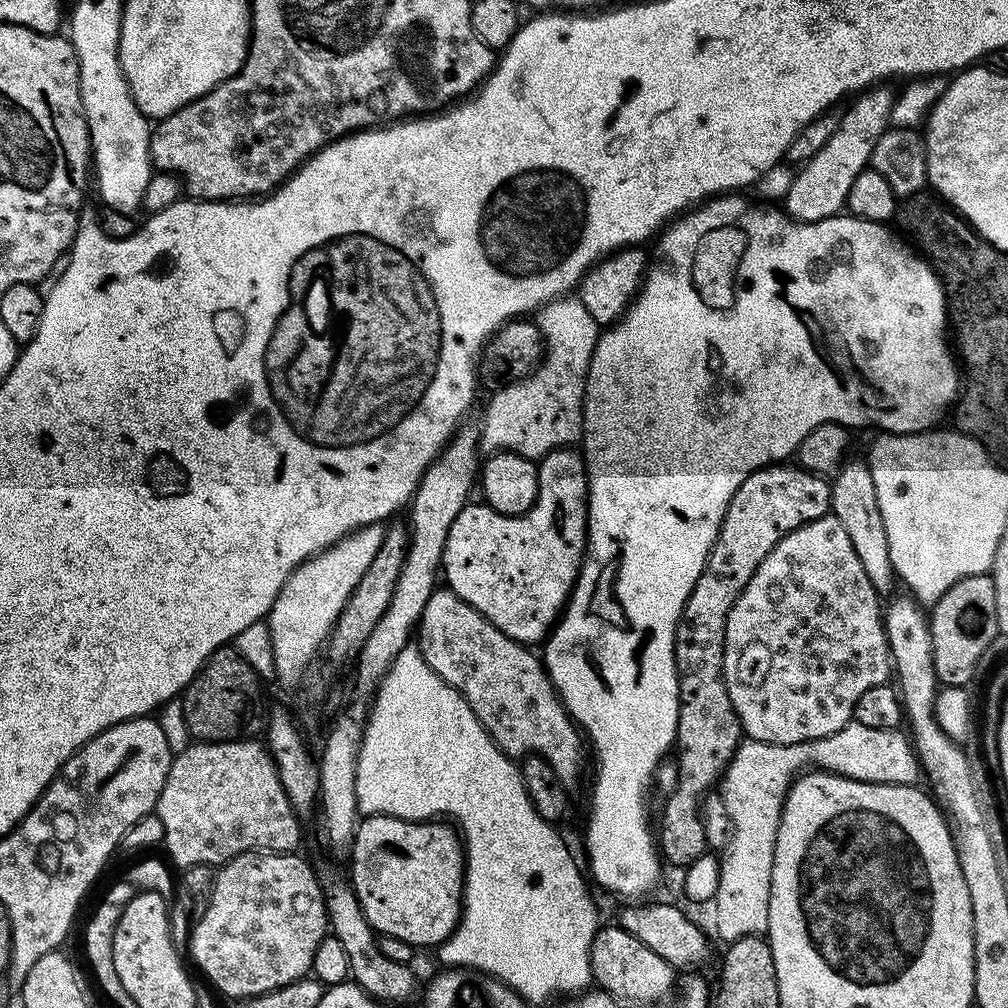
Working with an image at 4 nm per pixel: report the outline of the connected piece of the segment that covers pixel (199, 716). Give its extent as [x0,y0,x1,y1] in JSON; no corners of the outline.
[182,646,266,744]

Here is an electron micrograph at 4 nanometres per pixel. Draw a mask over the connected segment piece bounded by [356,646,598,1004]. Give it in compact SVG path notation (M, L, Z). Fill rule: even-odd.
M409 646L409 647L407 647L407 648L404 648L404 649L402 649L402 651L401 651L401 652L400 652L400 653L399 653L399 654L398 654L398 658L394 658L394 662L393 662L393 663L392 663L392 665L391 665L391 666L390 666L390 670L389 670L389 671L388 671L388 673L387 673L387 674L385 674L385 675L384 675L384 681L383 681L383 682L381 682L381 684L380 684L380 689L379 689L379 690L378 690L378 691L377 691L377 692L376 692L376 695L375 695L375 697L374 697L374 699L373 699L373 701L372 701L372 703L371 703L371 705L370 705L370 711L369 711L369 713L368 713L368 723L367 723L367 724L365 724L365 725L364 725L364 740L363 740L363 742L361 742L361 744L360 744L360 753L359 753L359 754L358 754L358 766L357 766L357 767L356 767L356 797L357 797L357 798L358 798L358 806L359 806L359 807L360 807L360 812L361 812L361 813L363 813L363 815L364 815L364 816L396 816L396 817L398 817L398 819L399 819L399 820L415 820L415 821L417 821L417 822L428 822L428 821L431 821L431 820L432 820L432 819L433 819L433 818L451 818L451 819L452 819L452 820L453 820L453 821L455 821L455 823L456 823L456 824L457 824L457 825L458 825L458 828L459 828L459 831L460 831L460 832L461 832L461 833L462 833L462 843L463 843L463 845L464 845L464 850L465 850L465 853L466 853L466 871L465 871L465 873L464 873L464 895L463 895L463 897L462 897L462 911L461 911L461 914L460 914L460 921L459 921L459 922L458 922L458 923L457 923L457 924L456 924L456 928L455 928L455 930L453 930L453 932L452 932L452 933L451 933L451 934L450 934L450 935L449 935L449 936L448 936L448 939L447 939L447 940L445 940L445 941L444 941L444 943L443 943L443 944L441 944L441 945L439 945L439 948L438 948L438 952L440 952L440 960L441 960L441 962L442 962L442 963L444 963L444 964L441 964L441 965L444 965L444 966L447 966L447 967L448 967L448 968L449 968L449 969L467 969L467 970L475 970L475 971L477 971L477 972L479 972L479 973L481 973L481 974L483 974L483 975L485 975L485 976L490 976L490 977L493 977L493 978L495 978L495 979L497 979L497 980L499 980L499 981L500 981L500 983L501 983L501 984L503 984L503 985L505 985L505 986L507 986L507 987L508 987L508 988L509 988L509 989L511 989L511 991L512 991L512 988L513 988L513 990L514 990L514 991L516 991L516 992L521 992L521 994L522 994L522 995L524 995L524 996L525 996L525 998L526 998L526 999L528 999L528 1000L529 1000L529 1002L530 1002L530 1003L532 1003L532 1004L544 1004L544 1003L546 1003L546 1002L547 1002L547 1000L548 1000L548 999L550 999L550 998L551 998L551 996L568 996L568 995L570 995L570 994L571 994L571 992L580 992L580 991L582 991L582 990L583 990L583 988L584 988L584 987L586 987L586 986L587 986L587 984L589 984L589 985L591 985L591 984L592 984L592 983L593 983L593 978L592 978L592 967L591 967L591 966L590 966L590 958L589 958L589 957L588 957L588 951L589 951L589 950L590 950L590 946L591 946L591 945L592 945L592 940L593 940L593 939L594 939L594 938L595 938L595 936L596 936L596 930L597 930L597 927L598 927L598 921L596 921L596 904L595 904L595 902L594 902L594 901L592 901L592 896L591 896L591 894L590 894L590 893L588 893L588 884L589 884L589 881L588 881L588 880L587 880L587 879L586 879L586 876L585 876L585 873L584 873L584 872L583 872L583 871L582 871L582 868L581 868L581 872L582 872L582 873L580 873L580 868L579 868L579 866L578 866L578 865L576 865L576 860L575 860L575 858L574 858L574 857L572 857L572 852L573 852L573 849L572 849L572 848L571 848L571 847L569 847L569 845L567 845L567 844L565 844L565 842L564 842L564 837L563 837L563 835L561 835L561 833L560 833L560 832L559 832L559 831L557 831L557 832L555 832L555 830L554 830L554 829L552 829L552 828L555 828L555 827L553 827L553 825L552 825L552 824L551 824L551 823L549 823L549 821L547 821L547 820L543 820L543 819L542 819L542 817L540 817L540 815L539 815L539 814L538 814L538 810L534 810L534 806L533 806L533 805L532 805L532 803L531 803L531 802L530 802L530 798L529 798L529 797L528 797L528 795L527 795L527 794L526 794L526 786L525 786L525 785L524 785L524 783L523 783L523 782L522 782L522 774L521 774L521 773L520 773L520 769L519 769L519 767L518 767L518 764L517 764L517 761L516 761L516 760L515 760L515 759L513 759L513 757L510 757L510 756L507 756L507 754L505 754L505 752L503 752L503 750L501 750L501 748L499 748L499 747L498 747L498 745L497 745L497 744L496 744L496 741L495 741L495 740L493 740L493 739L492 739L492 736L491 736L491 735L490 735L490 733L488 733L488 732L487 732L487 731L486 731L486 730L485 730L485 728L484 728L484 727L483 727L483 726L482 726L482 725L480 725L480 723L479 723L479 722L478 722L478 718L477 718L477 717L476 717L476 715L475 715L475 714L474 714L474 710L470 710L470 706L469 706L469 705L468 705L468 704L467 704L467 703L466 703L466 702L465 702L465 701L464 701L464 698L463 698L463 696L461 696L461 694L460 694L460 691L459 691L459 690L457 690L457 688L451 688L451 686L450 686L450 685L449 685L449 684L447 684L447 682L446 682L446 681L445 681L445 680L444 680L444 679L442 679L442 677L440 677L440 676L439 676L439 675L438 675L438 674L437 674L437 673L436 673L436 672L435 672L435 670L434 670L434 669L432 669L432 668L431 668L431 666L430 666L430 665L429 665L429 664L428 664L428 663L427 663L427 662L426 662L426 658L425 658L425 657L424 657L424 655L422 655L422 653L420 653L420 649L419 649L419 647L416 647L416 646Z

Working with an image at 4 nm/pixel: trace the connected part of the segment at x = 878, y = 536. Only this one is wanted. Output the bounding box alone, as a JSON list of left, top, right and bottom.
[830,460,898,597]

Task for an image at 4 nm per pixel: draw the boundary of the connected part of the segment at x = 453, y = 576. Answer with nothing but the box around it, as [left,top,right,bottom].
[442,447,588,646]

